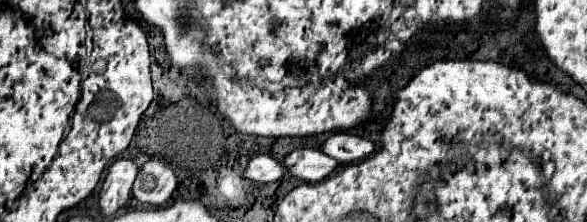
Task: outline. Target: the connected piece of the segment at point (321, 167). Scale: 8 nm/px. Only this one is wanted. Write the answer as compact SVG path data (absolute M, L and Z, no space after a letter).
M299 148L285 158L285 166L297 178L315 184L319 180L325 180L329 174L333 174L341 166L341 162L335 162L335 158L315 148Z

